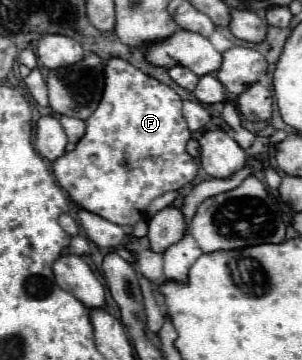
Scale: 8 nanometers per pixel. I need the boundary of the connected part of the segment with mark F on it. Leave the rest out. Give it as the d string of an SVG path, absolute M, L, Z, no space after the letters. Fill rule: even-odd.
M112 57L104 63L104 93L98 109L86 119L84 137L76 143L74 151L64 153L52 163L52 171L76 205L116 225L132 227L144 217L152 199L168 191L178 191L196 179L198 163L186 153L190 135L192 133L182 115L180 95L172 87L142 73L132 63Z

